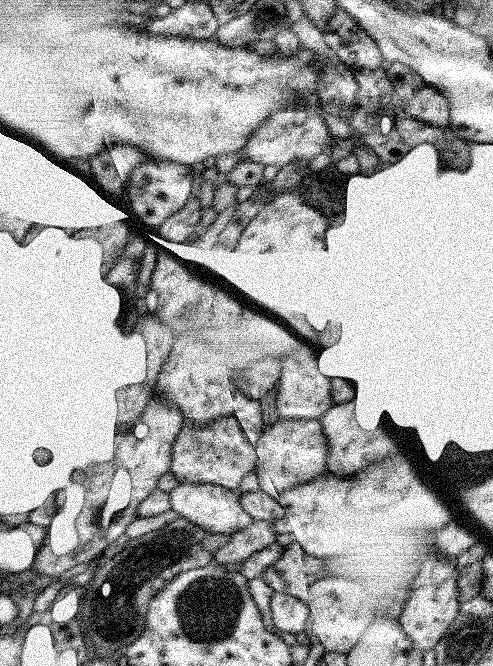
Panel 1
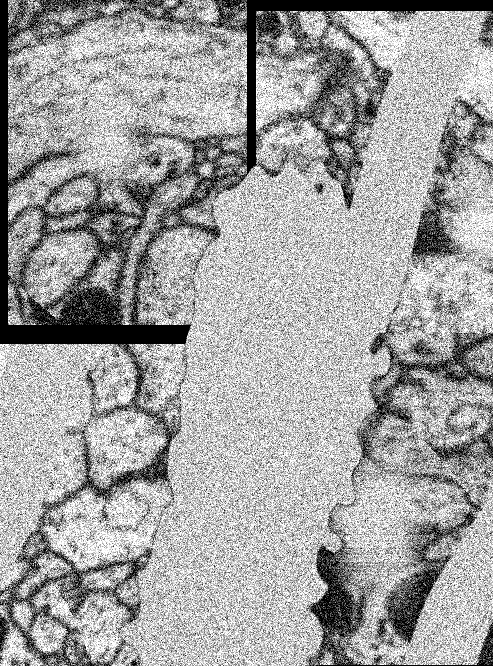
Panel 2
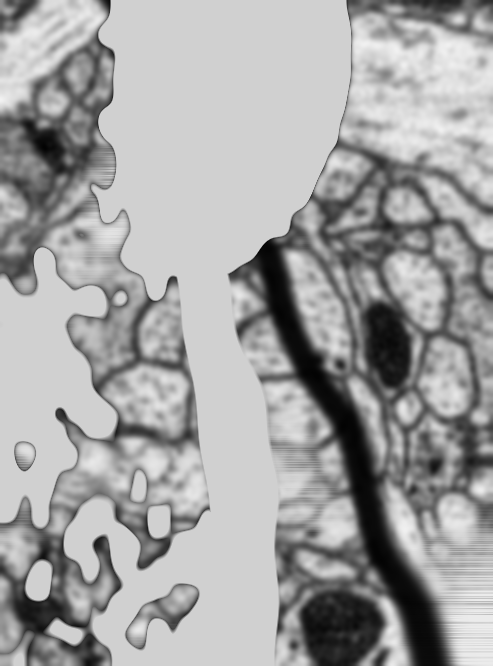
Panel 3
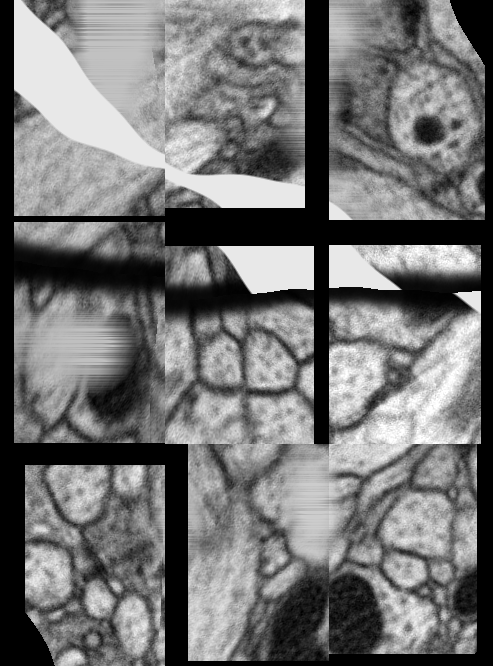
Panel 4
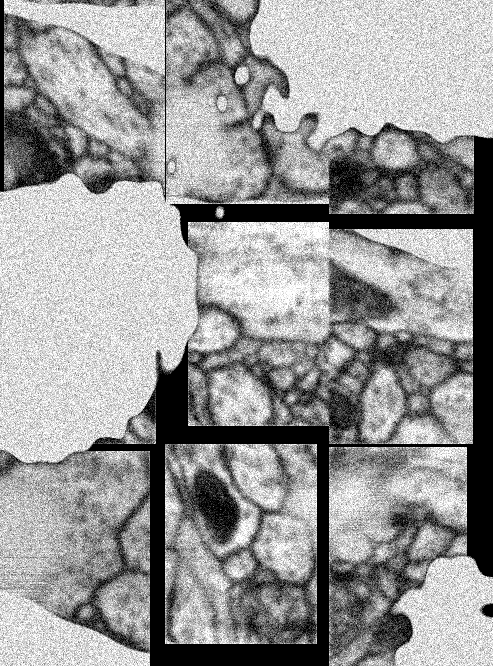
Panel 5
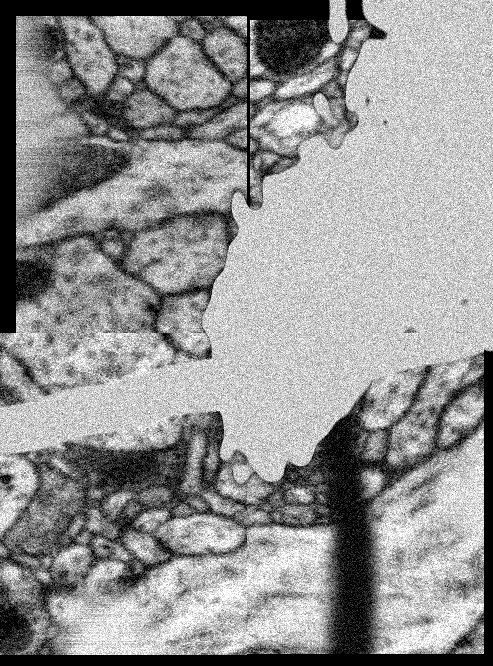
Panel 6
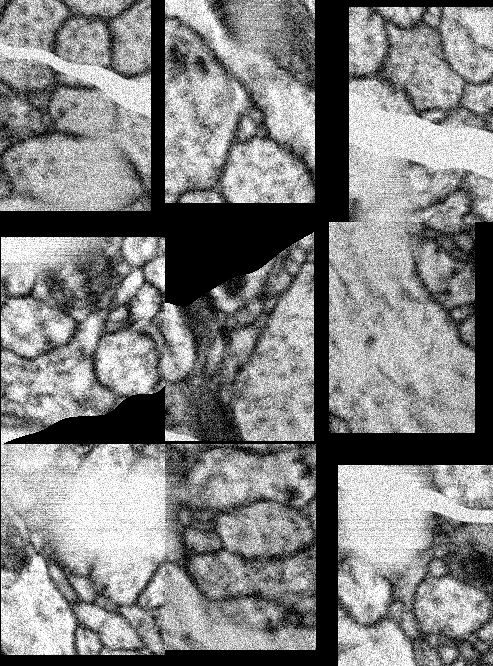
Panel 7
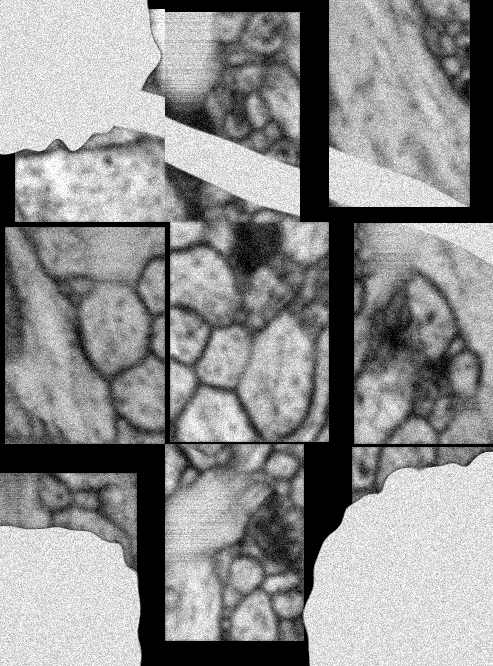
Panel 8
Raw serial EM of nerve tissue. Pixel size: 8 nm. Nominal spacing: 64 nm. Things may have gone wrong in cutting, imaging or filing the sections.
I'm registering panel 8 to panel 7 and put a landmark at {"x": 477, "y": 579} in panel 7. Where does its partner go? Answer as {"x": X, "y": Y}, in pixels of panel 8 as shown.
{"x": 268, "y": 246}

